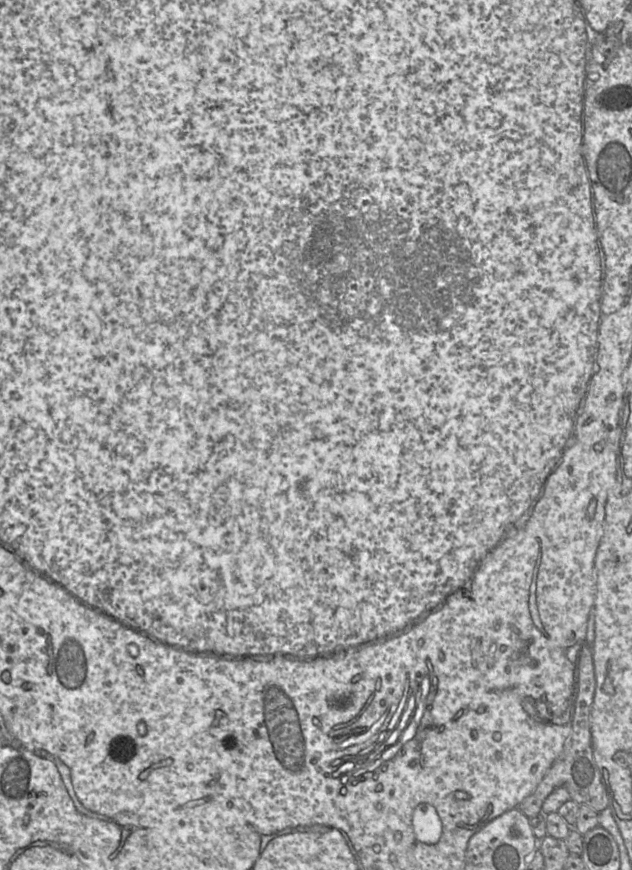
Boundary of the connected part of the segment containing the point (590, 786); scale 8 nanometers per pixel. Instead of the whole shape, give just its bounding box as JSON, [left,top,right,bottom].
[517,644,608,818]

